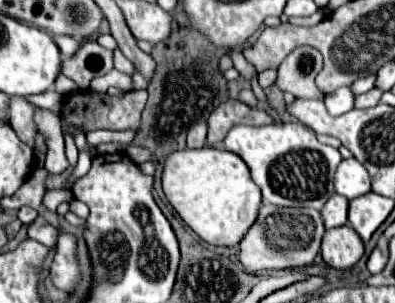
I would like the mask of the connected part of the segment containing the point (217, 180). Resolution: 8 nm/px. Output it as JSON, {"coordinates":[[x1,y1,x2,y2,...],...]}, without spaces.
{"coordinates":[[200,148,170,154,164,164,162,186,168,202,182,220,208,244,238,246,256,222,262,192,250,176,244,160,228,150]]}

